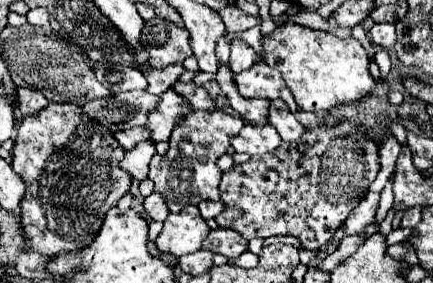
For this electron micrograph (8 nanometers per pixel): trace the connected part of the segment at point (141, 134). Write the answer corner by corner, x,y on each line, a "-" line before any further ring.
131,127
131,129
125,129
125,131
117,131
115,137
119,139
119,143
125,147
125,149
131,149
135,147
139,141
151,141
151,131
147,127

